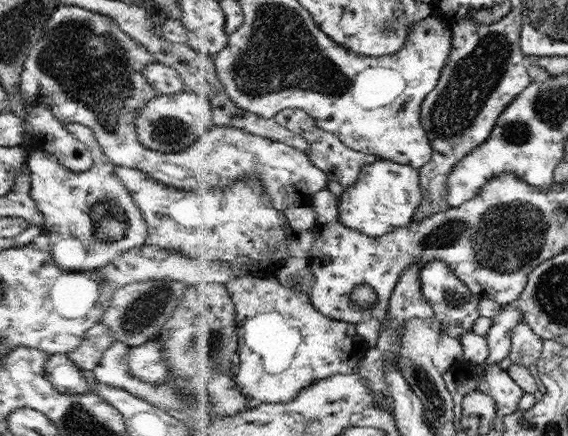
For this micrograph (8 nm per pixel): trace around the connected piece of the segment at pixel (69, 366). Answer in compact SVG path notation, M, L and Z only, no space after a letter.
M68 354L50 355L44 369L54 389L64 395L80 395L90 391L82 370L68 357Z

